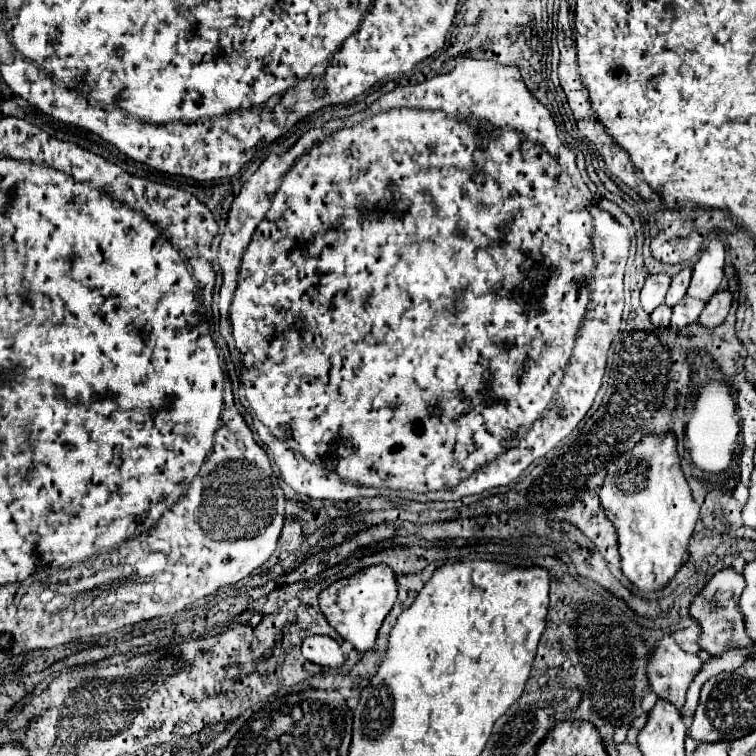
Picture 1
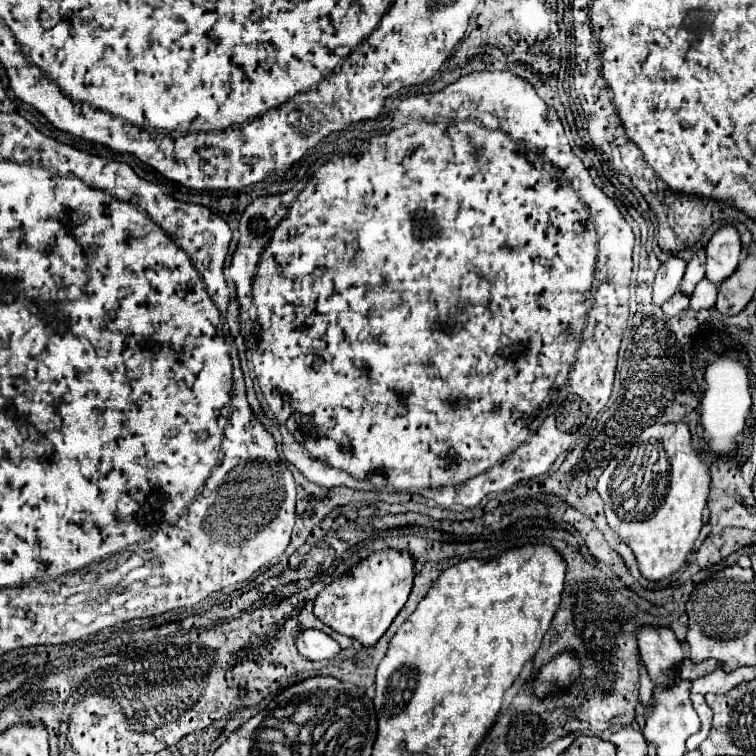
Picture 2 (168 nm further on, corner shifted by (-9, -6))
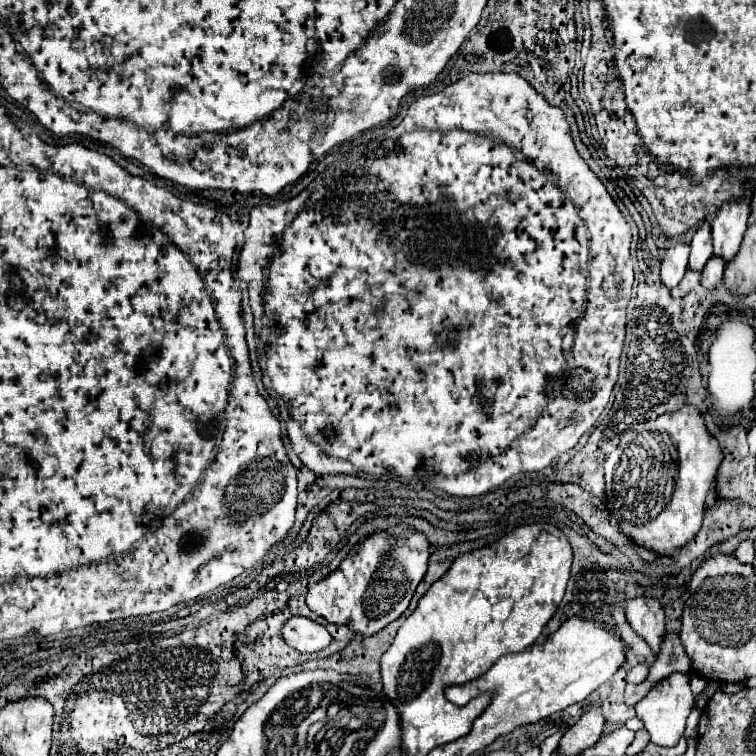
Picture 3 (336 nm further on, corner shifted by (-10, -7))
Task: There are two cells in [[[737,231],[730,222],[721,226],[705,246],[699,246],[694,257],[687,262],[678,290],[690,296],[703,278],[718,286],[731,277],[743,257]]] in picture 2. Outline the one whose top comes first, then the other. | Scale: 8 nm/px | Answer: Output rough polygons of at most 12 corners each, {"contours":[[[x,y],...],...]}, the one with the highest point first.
{"contours":[[[733,223],[706,243],[705,279],[721,285],[743,257]],[[699,246],[687,262],[678,290],[692,295],[706,272],[706,251]]]}

